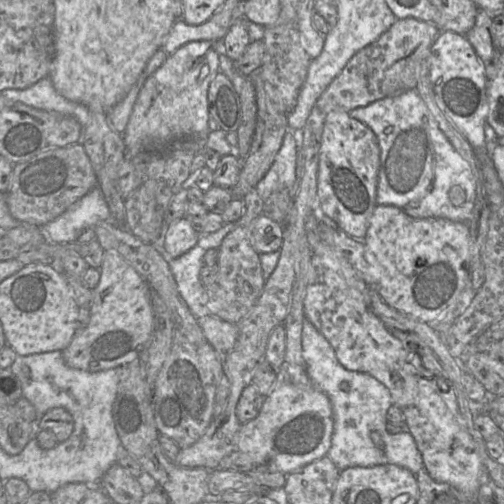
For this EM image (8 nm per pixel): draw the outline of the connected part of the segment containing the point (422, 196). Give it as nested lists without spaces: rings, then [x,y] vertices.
[[[417,90],[385,97],[349,114],[371,128],[378,139],[378,205],[398,207],[413,218],[445,218],[468,224],[476,200],[472,168],[440,130]]]

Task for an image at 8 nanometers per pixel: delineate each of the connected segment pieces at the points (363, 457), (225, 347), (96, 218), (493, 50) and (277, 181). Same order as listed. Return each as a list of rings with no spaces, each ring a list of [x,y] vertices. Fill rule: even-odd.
[[[306,318],[302,328],[302,355],[310,380],[329,397],[332,404],[334,431],[327,456],[339,470],[394,464],[416,475],[424,468],[422,455],[411,433],[391,434],[386,430],[387,411],[392,405],[388,388],[367,373],[345,369],[331,344]],[[372,432],[381,435],[385,448],[375,445]]]
[[[211,314],[199,318],[198,322],[206,342],[217,353],[225,356],[232,350],[238,336],[237,324],[224,321]]]
[[[97,186],[73,203],[58,218],[39,228],[52,243],[65,244],[75,242],[78,230],[94,227],[99,221],[116,223]]]
[[[479,9],[474,26],[465,35],[483,63],[488,80],[493,79],[497,73],[499,52],[501,51],[494,45],[490,34],[493,18],[483,9]]]
[[[289,130],[285,134],[273,164],[255,187],[263,202],[272,193],[281,190],[289,190],[292,198],[296,194],[296,166],[299,149],[293,132]]]

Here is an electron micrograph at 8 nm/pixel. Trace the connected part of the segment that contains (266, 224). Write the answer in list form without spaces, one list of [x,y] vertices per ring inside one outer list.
[[[262,214],[250,225],[252,246],[259,253],[279,251],[283,243],[283,226],[281,223]]]

